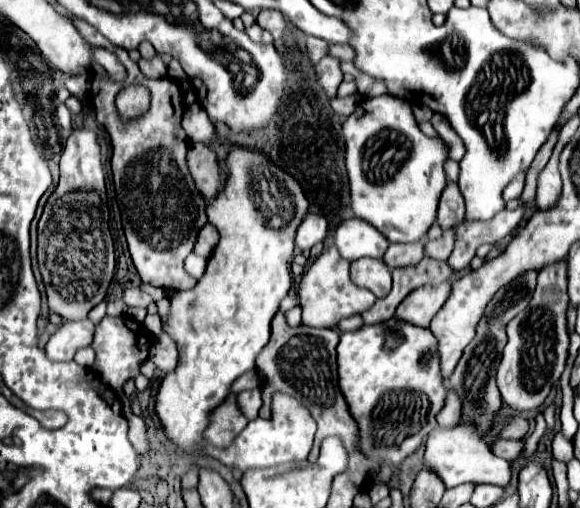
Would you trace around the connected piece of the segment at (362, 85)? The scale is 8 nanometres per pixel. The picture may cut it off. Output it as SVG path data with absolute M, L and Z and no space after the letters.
M343 63L341 69L345 73L351 73L355 79L357 79L357 91L363 99L367 97L377 97L377 95L383 95L387 93L383 81L371 81L371 77L367 77L367 73L359 73L359 69L355 69L353 63Z

